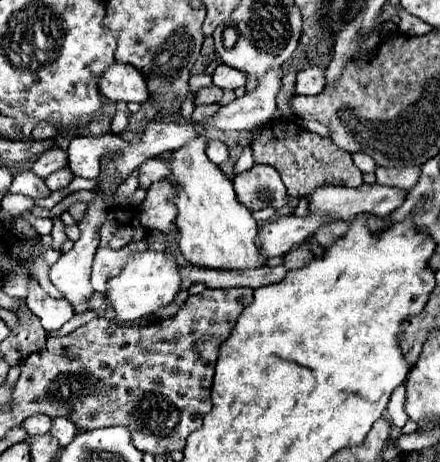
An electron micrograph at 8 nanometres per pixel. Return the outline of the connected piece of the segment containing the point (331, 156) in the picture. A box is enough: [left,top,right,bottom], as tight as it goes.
[253,119,363,198]

